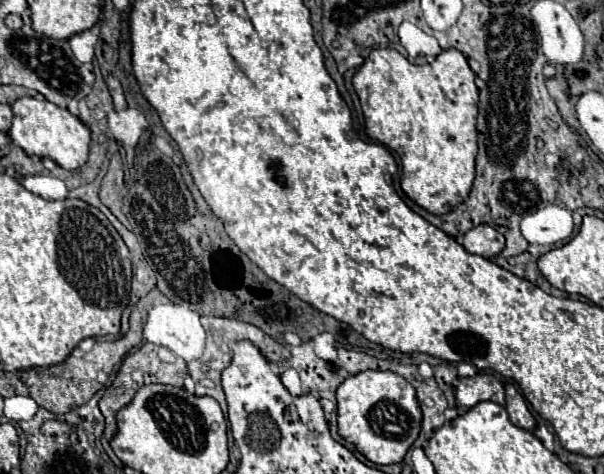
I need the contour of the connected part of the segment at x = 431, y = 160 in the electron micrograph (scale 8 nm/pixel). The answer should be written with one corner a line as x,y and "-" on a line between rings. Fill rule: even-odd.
382,48
372,50
366,62
354,74
354,90
360,98
364,112
366,134
394,150
402,160
400,186
408,198
432,214
446,214
460,204
474,182
474,158
478,152
477,115
478,88
474,84
476,74
470,70
468,60
458,50
444,50
432,64
410,64
398,50

